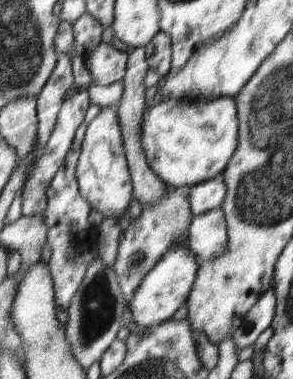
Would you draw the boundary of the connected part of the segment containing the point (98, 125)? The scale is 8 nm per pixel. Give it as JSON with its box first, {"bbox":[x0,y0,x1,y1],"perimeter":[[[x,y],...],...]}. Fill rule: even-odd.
{"bbox":[75,107,133,219],"perimeter":[[[114,107],[101,109],[95,119],[87,125],[75,169],[80,196],[106,219],[120,219],[133,198],[133,183],[128,160],[124,155],[123,142],[117,110],[114,110]]]}

